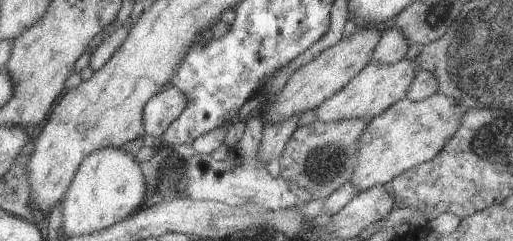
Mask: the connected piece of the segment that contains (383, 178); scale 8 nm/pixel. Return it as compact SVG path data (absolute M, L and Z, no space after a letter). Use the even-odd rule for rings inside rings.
M439 91L418 102L405 97L390 105L383 113L371 119L366 125L365 131L361 134L358 164L349 182L361 192L376 185L387 185L394 177L401 175L404 171L437 157L437 154L441 153L445 144L461 127L462 117L468 111L469 108L465 104L455 98L441 94Z

